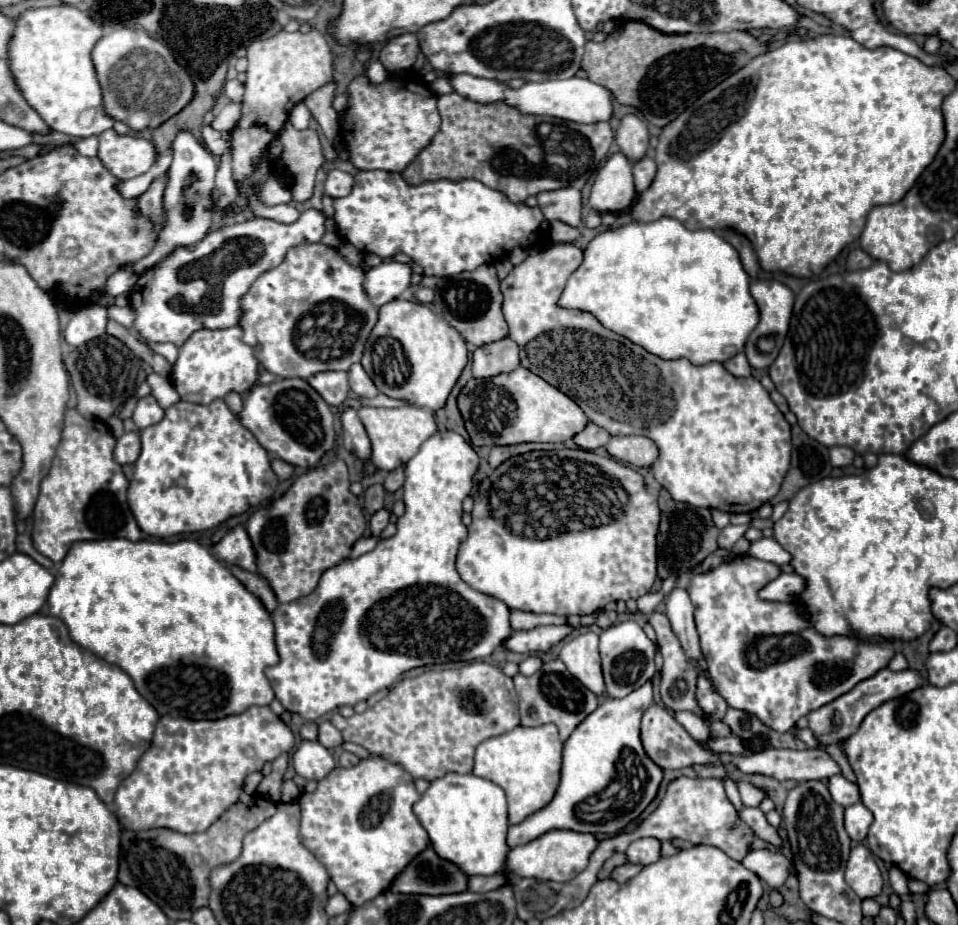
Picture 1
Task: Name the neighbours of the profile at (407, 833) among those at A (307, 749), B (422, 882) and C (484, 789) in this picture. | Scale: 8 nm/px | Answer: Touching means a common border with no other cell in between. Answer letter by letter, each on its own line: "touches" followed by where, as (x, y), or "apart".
A: touches (327, 773)
B: touches (406, 865)
C: touches (420, 820)

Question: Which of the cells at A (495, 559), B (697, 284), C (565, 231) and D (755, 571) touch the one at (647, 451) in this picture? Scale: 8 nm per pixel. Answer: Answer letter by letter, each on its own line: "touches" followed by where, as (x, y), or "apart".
A: touches (624, 462)
B: apart
C: apart
D: apart

